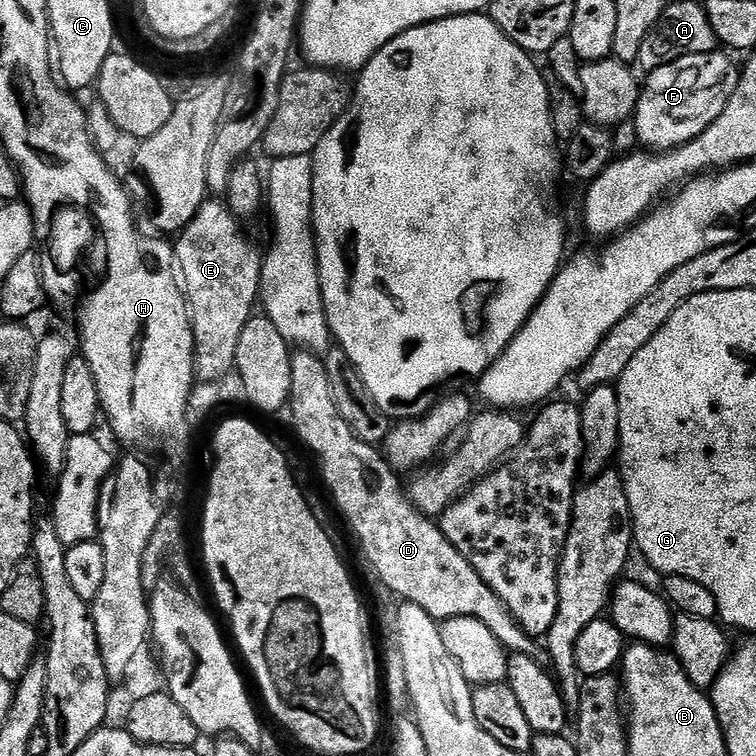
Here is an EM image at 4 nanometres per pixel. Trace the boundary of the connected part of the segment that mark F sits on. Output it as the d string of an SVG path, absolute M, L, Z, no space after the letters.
M724 50L694 54L647 73L648 81L643 81L634 113L640 144L648 150L677 148L708 129L726 110L726 102L730 102L740 81L741 69L731 58Z

